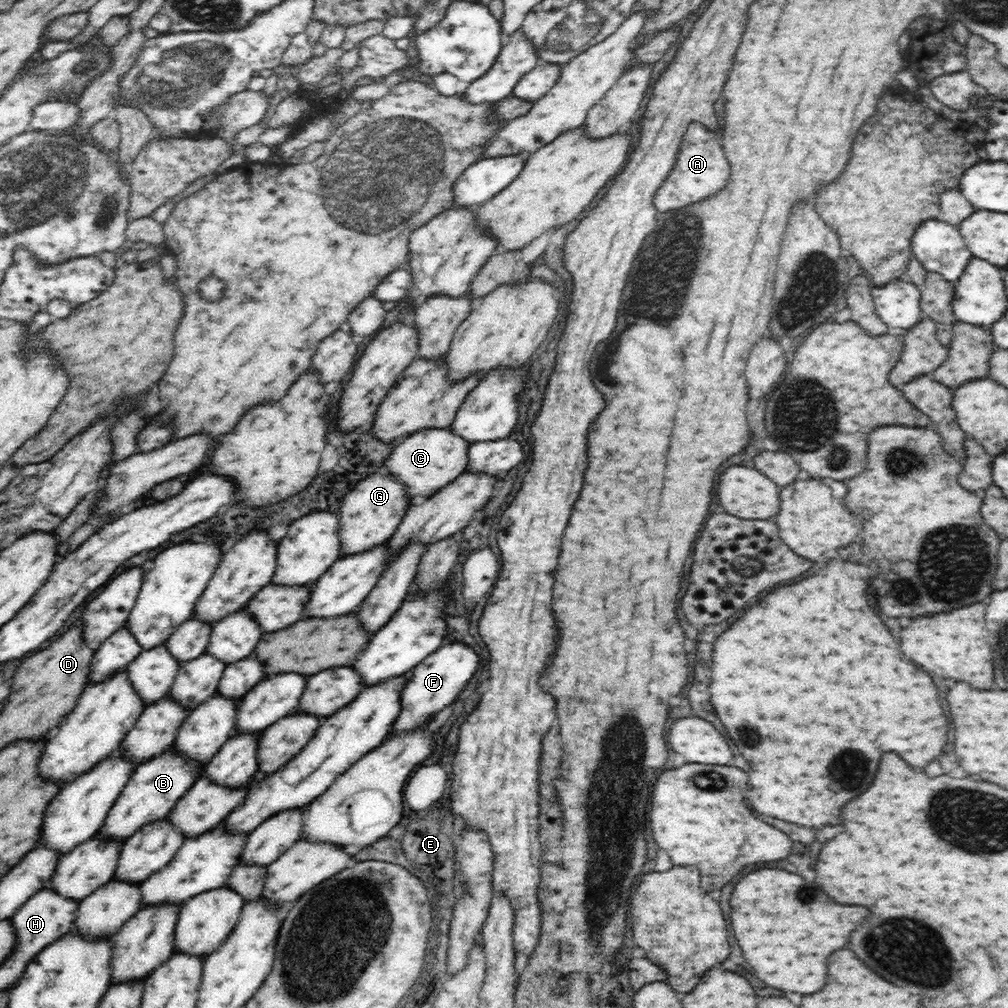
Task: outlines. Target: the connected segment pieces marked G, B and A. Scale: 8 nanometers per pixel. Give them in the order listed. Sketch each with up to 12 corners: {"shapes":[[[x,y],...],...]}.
{"shapes":[[[379,469],[341,500],[340,558],[384,544],[410,506]],[[173,747],[139,764],[99,836],[125,842],[203,776]],[[700,122],[682,137],[675,165],[653,198],[660,212],[725,188],[730,166]]]}

